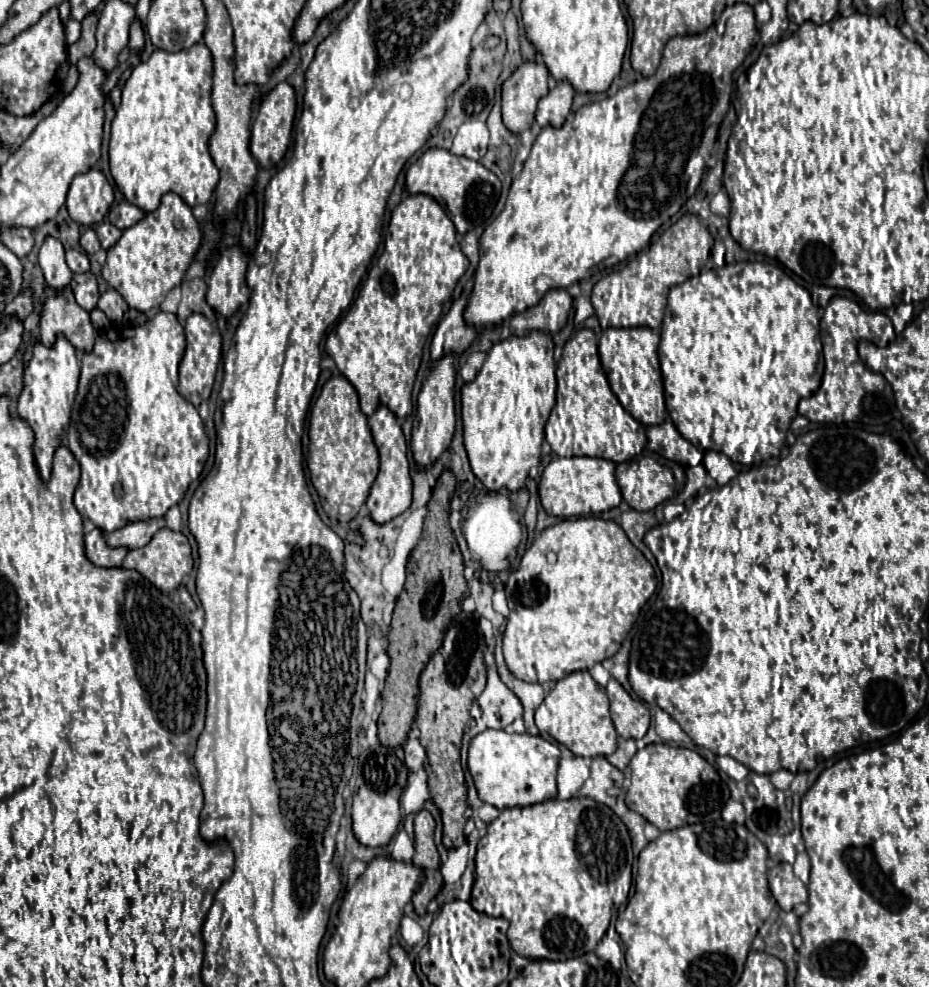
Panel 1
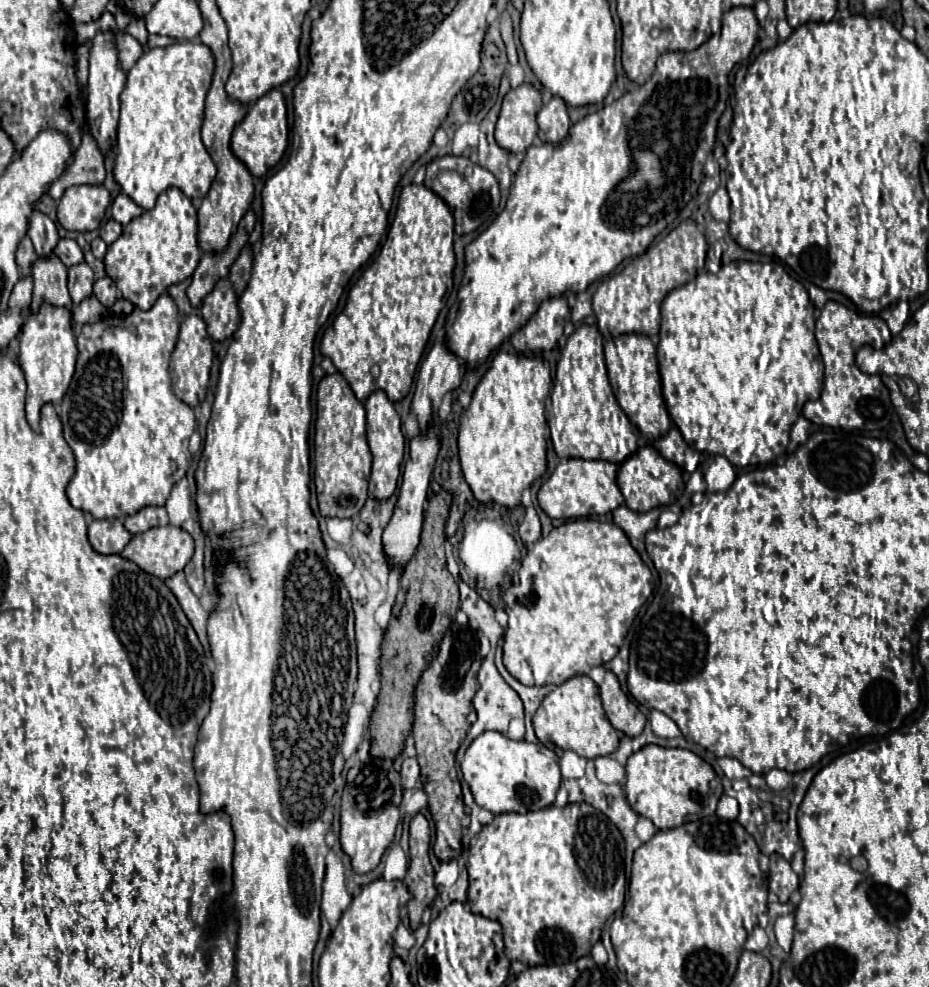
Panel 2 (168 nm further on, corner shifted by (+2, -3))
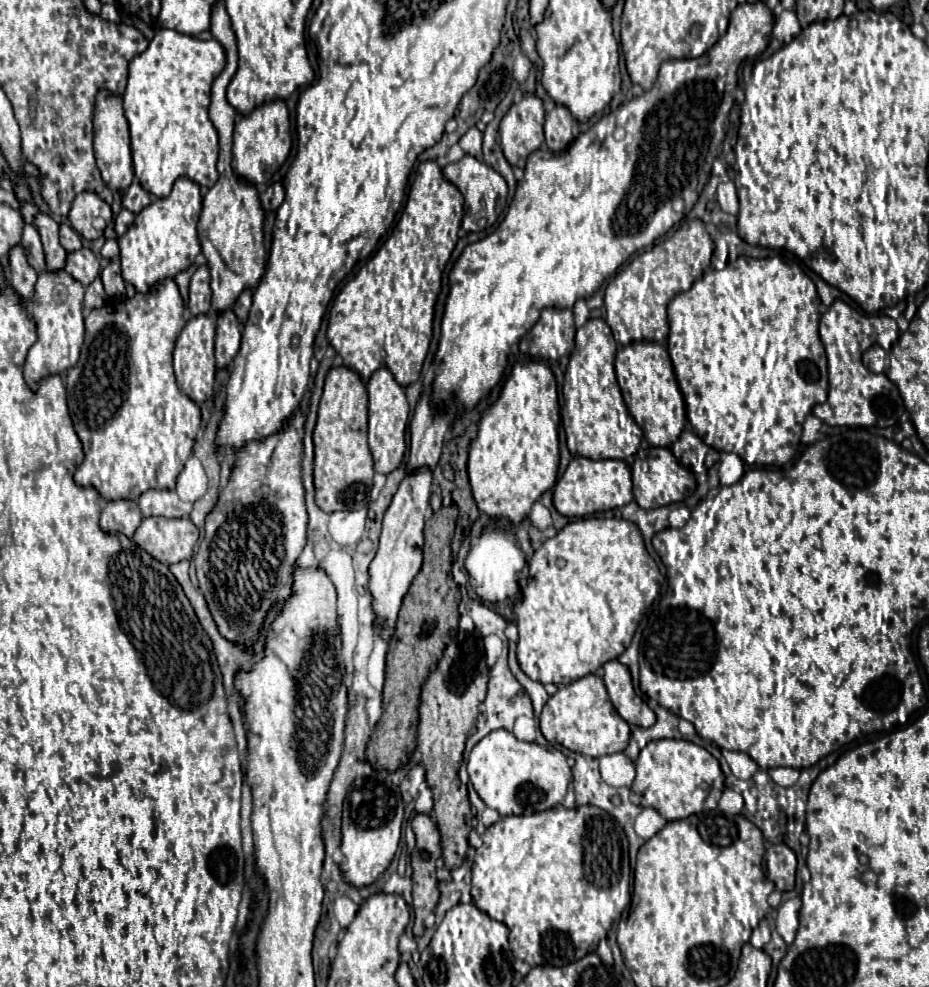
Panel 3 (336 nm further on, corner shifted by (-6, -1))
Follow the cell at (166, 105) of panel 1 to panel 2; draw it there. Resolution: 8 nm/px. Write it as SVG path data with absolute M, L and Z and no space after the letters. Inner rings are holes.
M178 42L166 48L152 48L130 68L124 92L120 94L120 124L116 136L114 180L122 192L140 208L152 210L156 198L166 188L180 188L188 198L204 198L216 176L216 166L208 156L200 130L204 122L204 98L214 74L214 56L202 42Z

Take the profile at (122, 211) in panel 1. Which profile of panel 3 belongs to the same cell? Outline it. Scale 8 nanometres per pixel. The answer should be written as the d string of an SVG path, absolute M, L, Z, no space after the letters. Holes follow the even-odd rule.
M134 178L132 180L132 184L130 184L130 188L124 192L124 196L122 196L122 206L124 208L128 208L130 212L134 212L134 214L138 214L142 208L146 208L148 204L152 202L152 198L150 198L150 194L140 186L140 182Z

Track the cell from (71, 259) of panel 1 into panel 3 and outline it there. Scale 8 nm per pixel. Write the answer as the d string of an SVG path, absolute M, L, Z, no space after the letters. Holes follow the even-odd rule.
M60 224L60 244L66 248L66 252L74 252L82 248L82 238L70 228L70 224Z

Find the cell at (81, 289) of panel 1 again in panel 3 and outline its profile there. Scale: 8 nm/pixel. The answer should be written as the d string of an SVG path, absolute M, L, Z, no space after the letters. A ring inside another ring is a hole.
M84 246L84 248L76 250L76 252L68 252L66 254L66 266L64 266L64 270L72 278L76 278L84 286L88 286L100 274L100 262L94 256L94 252Z

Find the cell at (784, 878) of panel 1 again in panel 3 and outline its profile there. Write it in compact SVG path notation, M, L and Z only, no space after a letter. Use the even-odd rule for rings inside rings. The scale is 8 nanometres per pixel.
M786 844L768 846L766 854L766 878L776 884L780 892L794 888L796 878L796 854Z

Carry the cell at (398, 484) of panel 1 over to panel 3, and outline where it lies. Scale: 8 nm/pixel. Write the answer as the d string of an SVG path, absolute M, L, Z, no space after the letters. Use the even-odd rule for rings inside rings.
M378 368L368 384L368 444L374 456L374 468L376 472L388 474L392 472L404 458L406 452L406 424L408 424L408 400L404 394L404 388L394 380L392 372L388 368Z

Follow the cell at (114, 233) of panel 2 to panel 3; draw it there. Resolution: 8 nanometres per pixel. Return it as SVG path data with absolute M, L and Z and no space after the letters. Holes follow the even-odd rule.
M122 208L122 212L116 216L116 234L122 236L132 226L132 222L134 222L134 214L130 210Z

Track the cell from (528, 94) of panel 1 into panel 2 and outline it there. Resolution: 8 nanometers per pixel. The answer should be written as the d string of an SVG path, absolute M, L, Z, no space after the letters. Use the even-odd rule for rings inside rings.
M530 84L512 88L504 100L496 122L496 142L510 152L524 152L534 144L538 126L536 112L542 106L540 90Z

